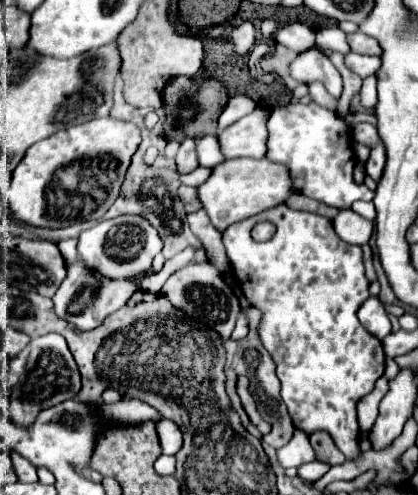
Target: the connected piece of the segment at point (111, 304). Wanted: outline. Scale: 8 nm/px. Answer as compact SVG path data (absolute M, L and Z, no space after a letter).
M78 260L78 262L68 266L68 276L62 282L62 286L58 288L56 296L52 298L54 300L54 312L56 312L58 318L72 322L80 330L92 330L98 324L102 324L102 320L108 314L120 310L126 304L126 300L138 288L140 288L140 284L132 282L132 280L108 280L108 278L96 276L96 274L88 272L86 266Z

